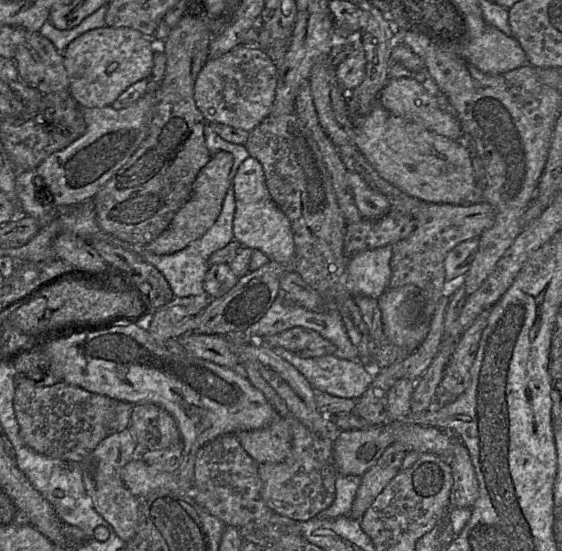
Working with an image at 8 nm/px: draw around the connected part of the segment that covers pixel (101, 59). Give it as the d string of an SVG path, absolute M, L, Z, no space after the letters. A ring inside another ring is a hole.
M104 26L83 33L62 52L70 95L81 107L110 106L129 86L149 78L157 47L159 41L129 27Z

